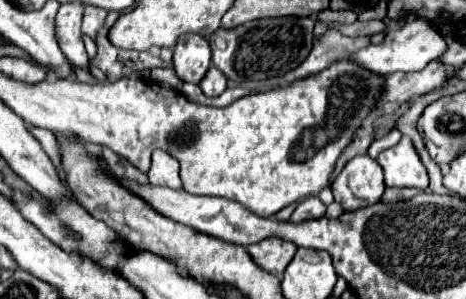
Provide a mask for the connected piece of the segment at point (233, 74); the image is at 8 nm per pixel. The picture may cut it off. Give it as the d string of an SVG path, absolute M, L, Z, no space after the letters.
M277 17L257 19L233 29L217 29L211 37L213 65L225 73L231 81L261 81L269 77L281 77L287 71L299 67L313 47L313 25L311 17Z

